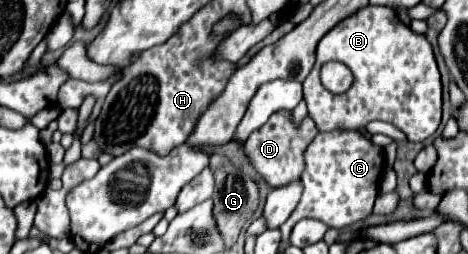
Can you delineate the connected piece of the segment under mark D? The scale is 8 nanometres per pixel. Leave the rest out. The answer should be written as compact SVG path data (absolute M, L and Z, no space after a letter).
M279 110L269 116L269 120L255 130L245 142L245 156L257 170L257 174L271 186L281 188L291 182L301 180L301 172L305 170L305 150L311 140L317 136L317 126L311 116L305 116L301 124L295 124L291 110Z

